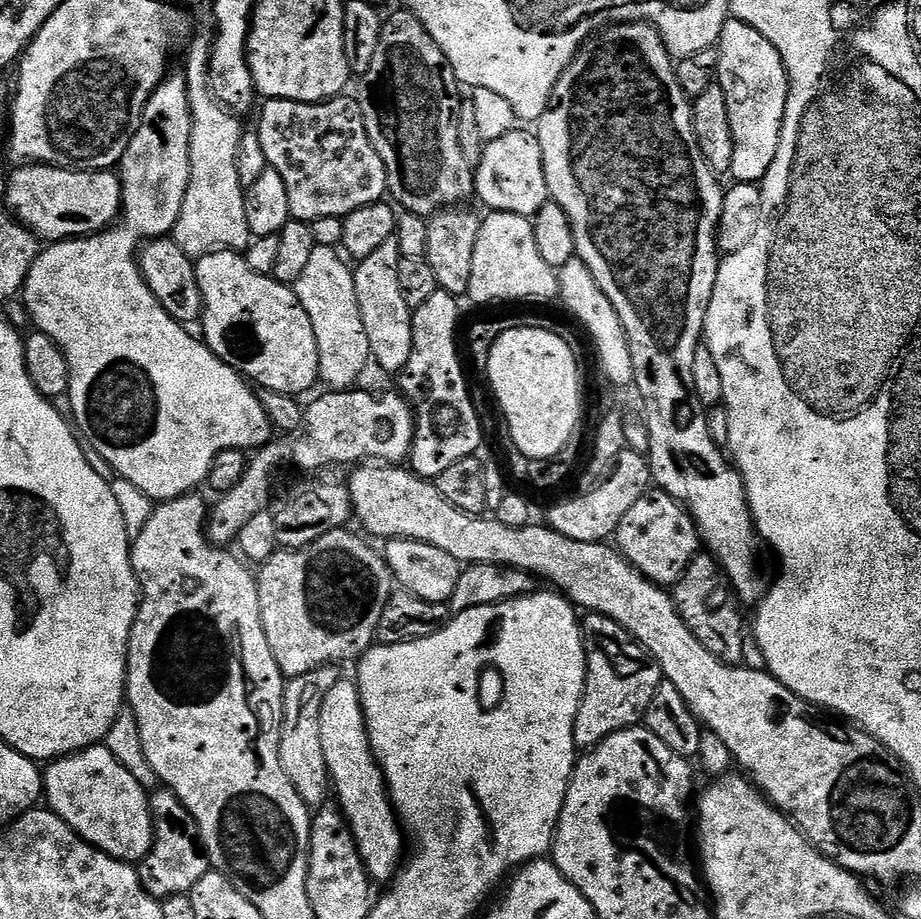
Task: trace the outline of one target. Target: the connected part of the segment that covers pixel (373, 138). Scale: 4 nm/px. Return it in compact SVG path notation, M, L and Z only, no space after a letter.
M399 11L384 20L374 62L370 62L370 70L366 70L359 81L358 99L366 122L366 134L386 166L383 179L392 191L391 199L401 209L404 207L405 213L431 218L444 208L463 205L468 199L471 201L476 191L476 173L466 154L462 154L462 146L458 146L462 85L438 42L430 38L426 26L422 26L414 13Z

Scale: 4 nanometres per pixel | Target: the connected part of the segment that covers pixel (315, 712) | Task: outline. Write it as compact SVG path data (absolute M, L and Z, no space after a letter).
M336 666L315 668L301 676L291 677L284 686L284 709L282 710L282 726L280 727L280 745L278 758L282 762L282 770L286 778L290 778L290 786L298 790L298 798L310 810L315 810L325 803L330 796L330 777L326 758L322 754L322 702L326 694L342 679L341 669Z

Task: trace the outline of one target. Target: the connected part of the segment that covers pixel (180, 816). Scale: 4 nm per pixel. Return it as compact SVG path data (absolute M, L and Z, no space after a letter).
M157 787L149 795L148 809L152 811L152 845L138 864L142 886L159 901L191 893L194 885L202 882L210 870L208 855L200 842L200 831L192 823L186 806L182 806L169 788Z

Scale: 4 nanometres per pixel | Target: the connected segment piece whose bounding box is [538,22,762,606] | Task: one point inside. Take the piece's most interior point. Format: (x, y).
(621, 157)

